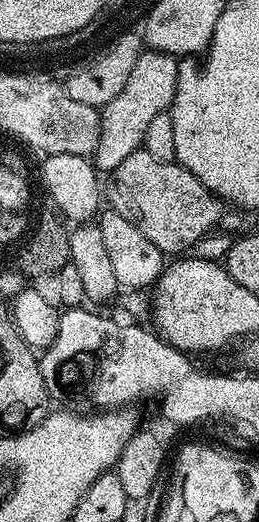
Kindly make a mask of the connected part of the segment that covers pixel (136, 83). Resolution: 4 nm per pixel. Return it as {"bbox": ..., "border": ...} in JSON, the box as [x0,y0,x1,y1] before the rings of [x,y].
{"bbox":[93,49,179,172],"border":[[[145,49],[141,57],[137,57],[137,65],[133,65],[133,73],[129,73],[129,81],[125,81],[125,89],[121,89],[121,93],[117,93],[117,97],[113,97],[113,101],[109,101],[109,105],[101,109],[99,117],[101,133],[93,156],[96,172],[115,171],[117,165],[121,165],[125,157],[129,157],[129,153],[142,148],[145,129],[149,129],[153,117],[170,108],[177,91],[178,76],[179,59],[174,55]]]}

